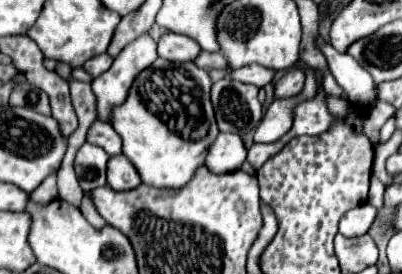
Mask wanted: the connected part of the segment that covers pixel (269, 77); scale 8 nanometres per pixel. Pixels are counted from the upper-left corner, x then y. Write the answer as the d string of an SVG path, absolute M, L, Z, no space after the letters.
M250 64L244 68L238 68L232 72L234 80L240 80L244 84L254 84L254 86L266 86L268 82L272 82L276 76L276 72L268 72L268 68L260 68L258 64Z

